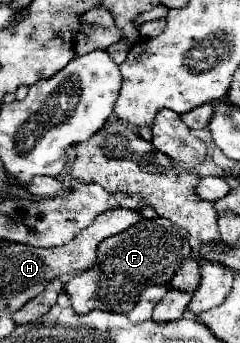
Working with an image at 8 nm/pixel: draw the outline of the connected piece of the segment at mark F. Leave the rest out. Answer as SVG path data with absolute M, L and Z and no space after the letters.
M159 216L151 220L139 220L125 232L105 238L97 250L97 264L83 274L73 276L63 290L69 294L77 314L87 314L91 310L129 312L147 286L167 284L189 256L191 246L189 232L185 228Z

